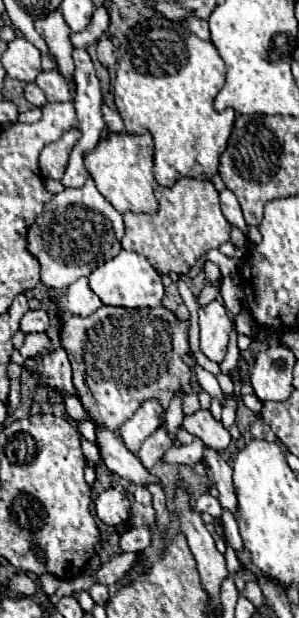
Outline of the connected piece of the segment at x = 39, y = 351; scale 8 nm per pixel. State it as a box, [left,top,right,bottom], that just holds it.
[20,333,50,359]

